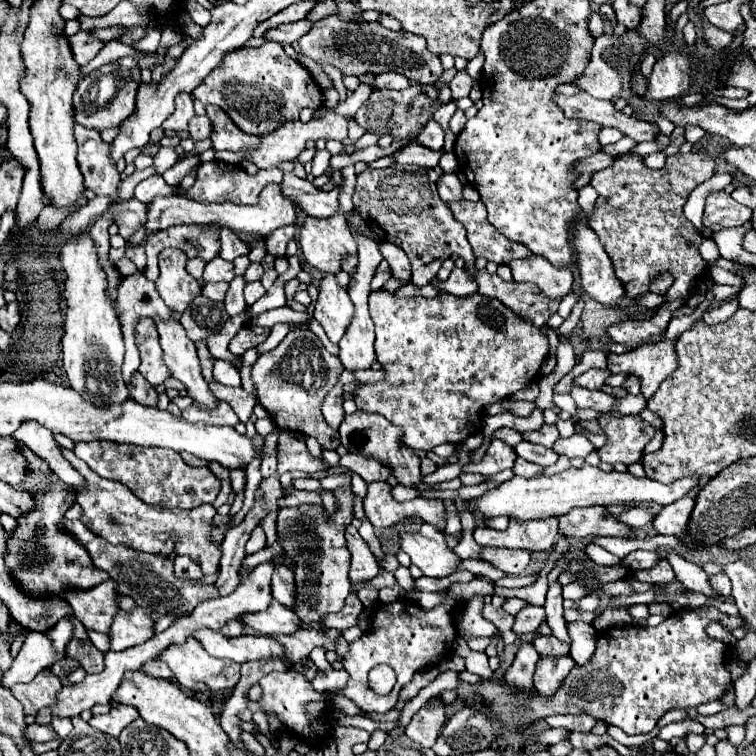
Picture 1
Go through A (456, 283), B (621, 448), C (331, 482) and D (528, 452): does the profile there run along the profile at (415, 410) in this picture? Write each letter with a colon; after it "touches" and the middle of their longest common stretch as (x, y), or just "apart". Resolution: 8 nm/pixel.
A: touches (459, 296)
B: apart
C: apart
D: apart

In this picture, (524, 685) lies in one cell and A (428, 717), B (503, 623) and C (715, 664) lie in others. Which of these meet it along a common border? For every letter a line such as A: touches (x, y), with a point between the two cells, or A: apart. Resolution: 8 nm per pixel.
A: apart
B: apart
C: touches (515, 689)

